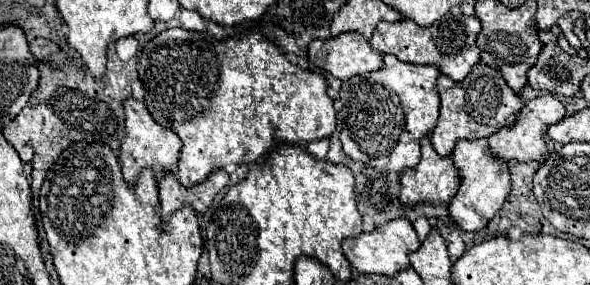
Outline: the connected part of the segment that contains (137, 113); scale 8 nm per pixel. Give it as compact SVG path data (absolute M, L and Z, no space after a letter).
M129 97L125 101L125 129L127 129L127 137L125 137L125 143L121 143L119 159L123 163L121 167L123 167L123 177L125 177L127 185L135 185L141 171L147 167L153 169L157 177L165 177L177 169L181 147L183 147L181 139L173 131L157 125L153 121L153 117L149 115L149 111L145 109L145 105L135 101L133 97Z

